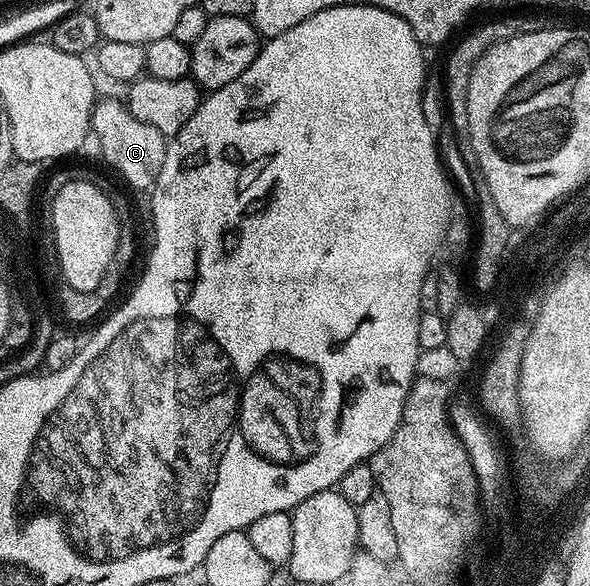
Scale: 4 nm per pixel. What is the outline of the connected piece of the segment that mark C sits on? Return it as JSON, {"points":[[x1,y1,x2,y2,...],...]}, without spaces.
{"points":[[97,101,90,116,91,130,81,142,79,157,102,160,114,168,132,187,153,189,167,152,167,137,154,126,140,122,123,101]]}

